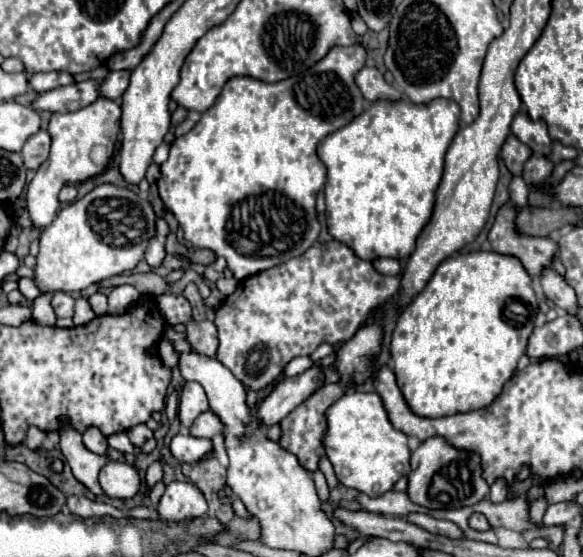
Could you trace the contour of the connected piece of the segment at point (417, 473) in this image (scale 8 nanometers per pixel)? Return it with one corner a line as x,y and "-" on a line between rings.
428,438
412,452
412,470
408,476
408,496
414,504
428,510
452,510
478,504
490,492
480,474
478,454
452,448
444,438

